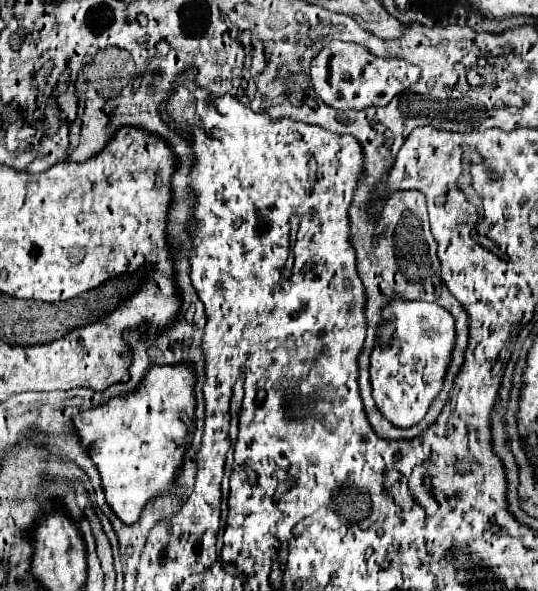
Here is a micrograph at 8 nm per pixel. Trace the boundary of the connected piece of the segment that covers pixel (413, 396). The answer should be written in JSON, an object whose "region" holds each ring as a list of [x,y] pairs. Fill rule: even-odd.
{"region":[[[397,301],[393,303],[391,309],[383,311],[381,333],[377,337],[375,351],[371,355],[371,385],[373,385],[373,399],[379,411],[391,423],[395,423],[395,427],[413,427],[427,415],[431,403],[443,389],[453,349],[455,349],[455,319],[449,311],[445,311],[437,303]]]}

